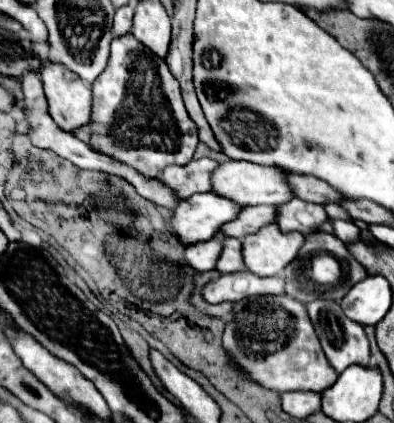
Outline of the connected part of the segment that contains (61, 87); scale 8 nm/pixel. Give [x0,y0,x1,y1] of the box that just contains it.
[39,59,91,131]

